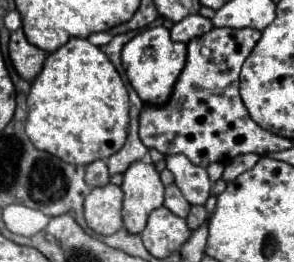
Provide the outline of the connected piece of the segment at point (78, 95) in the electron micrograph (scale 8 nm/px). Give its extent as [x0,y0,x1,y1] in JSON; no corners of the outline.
[25,38,129,166]

